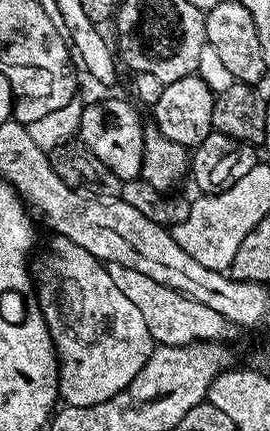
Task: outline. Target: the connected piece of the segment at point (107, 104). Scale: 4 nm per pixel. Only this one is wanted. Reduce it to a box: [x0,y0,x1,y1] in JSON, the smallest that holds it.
[78,100,144,182]

